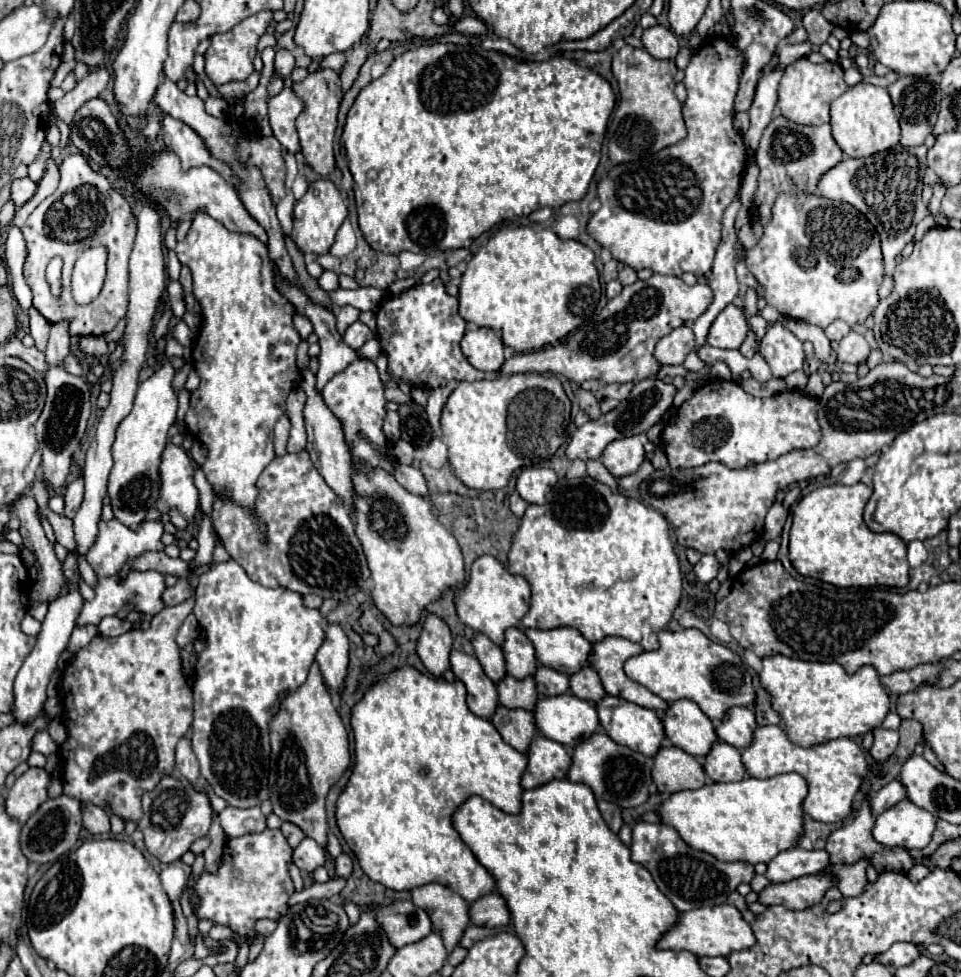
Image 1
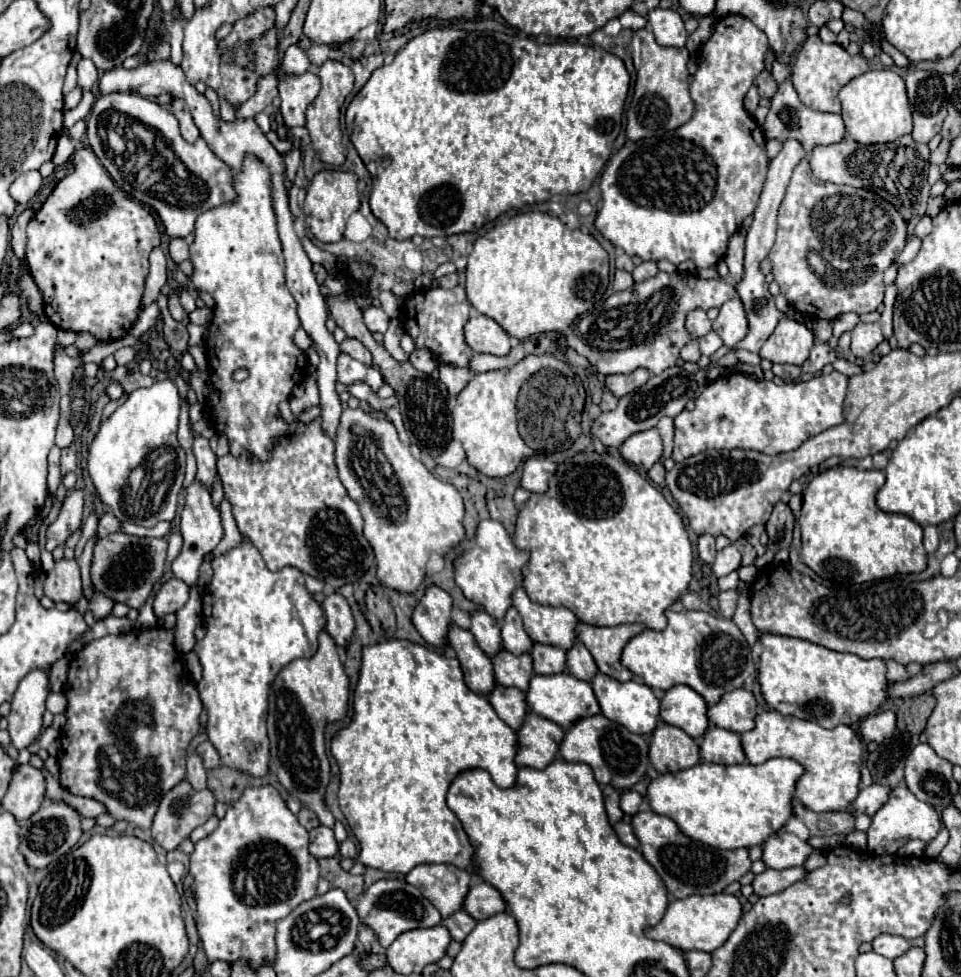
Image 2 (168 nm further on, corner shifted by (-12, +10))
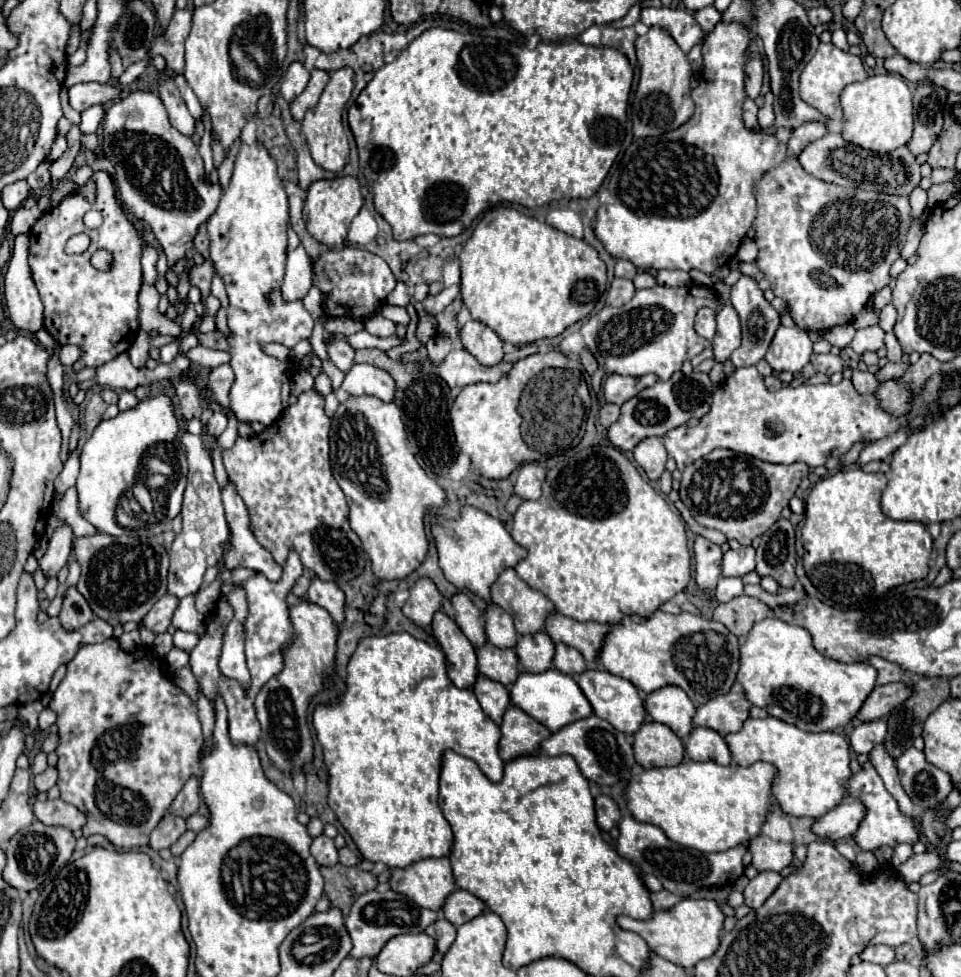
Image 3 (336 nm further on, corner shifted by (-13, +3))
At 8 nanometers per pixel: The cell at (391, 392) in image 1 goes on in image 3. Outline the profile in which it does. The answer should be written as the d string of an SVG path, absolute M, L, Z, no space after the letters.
M331 317L324 324L324 329L328 333L338 333L345 336L357 333L364 329L365 322L360 319L350 319L350 317Z

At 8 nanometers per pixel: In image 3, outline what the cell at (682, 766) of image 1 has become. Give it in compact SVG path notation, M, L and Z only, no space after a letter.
M656 721L642 723L632 737L632 747L636 763L644 769L650 767L670 767L684 759L684 745L678 735Z

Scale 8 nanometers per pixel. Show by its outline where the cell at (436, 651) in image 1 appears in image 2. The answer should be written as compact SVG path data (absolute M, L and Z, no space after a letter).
M437 586L427 588L425 596L419 600L413 614L415 616L413 624L427 644L437 648L445 646L449 626L453 624L451 608L453 608L451 596L445 590Z

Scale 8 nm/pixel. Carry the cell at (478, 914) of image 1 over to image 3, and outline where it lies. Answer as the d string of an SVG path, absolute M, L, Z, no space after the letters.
M462 889L452 891L452 893L446 897L444 905L442 905L442 915L444 915L444 919L450 921L450 923L456 925L456 927L464 925L466 921L474 919L476 915L480 915L480 913L484 913L484 911L486 911L484 903L482 903L478 897L474 897L472 893L462 891Z

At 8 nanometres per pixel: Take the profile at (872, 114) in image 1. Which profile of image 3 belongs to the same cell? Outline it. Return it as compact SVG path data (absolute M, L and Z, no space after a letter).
M872 75L862 83L852 83L842 91L840 101L844 109L842 137L846 141L876 153L890 153L912 139L912 93L902 75Z

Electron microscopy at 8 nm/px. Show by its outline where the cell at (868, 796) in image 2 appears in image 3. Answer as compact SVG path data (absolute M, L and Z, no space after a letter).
M844 799L832 811L828 811L820 819L816 819L812 825L812 831L820 839L826 839L826 841L840 841L840 839L852 837L860 825L864 813L866 813L866 809L860 801Z

